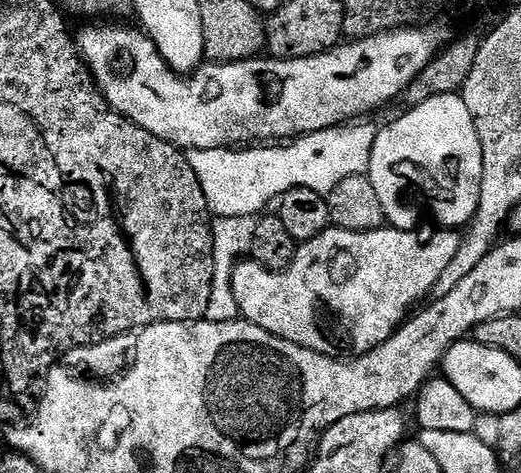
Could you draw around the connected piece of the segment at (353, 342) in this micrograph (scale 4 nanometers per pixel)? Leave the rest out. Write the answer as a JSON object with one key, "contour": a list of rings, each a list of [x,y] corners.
{"contour":[[[329,227],[324,233],[300,244],[287,269],[272,271],[253,259],[244,259],[235,266],[231,280],[239,317],[289,343],[297,343],[326,357],[360,357],[395,334],[412,310],[424,300],[422,297],[434,290],[437,279],[441,279],[453,255],[461,251],[463,237],[455,234],[458,232],[454,228],[443,227],[438,231],[440,233],[432,237],[423,238],[418,237],[418,232],[394,227],[364,233]]]}

